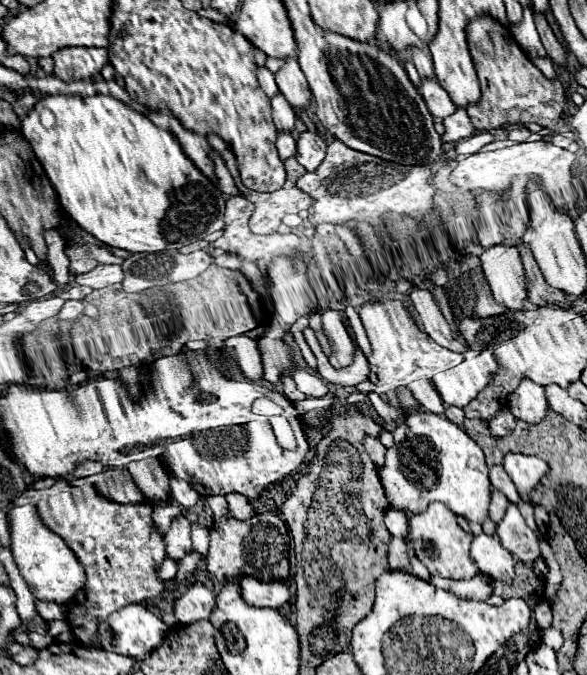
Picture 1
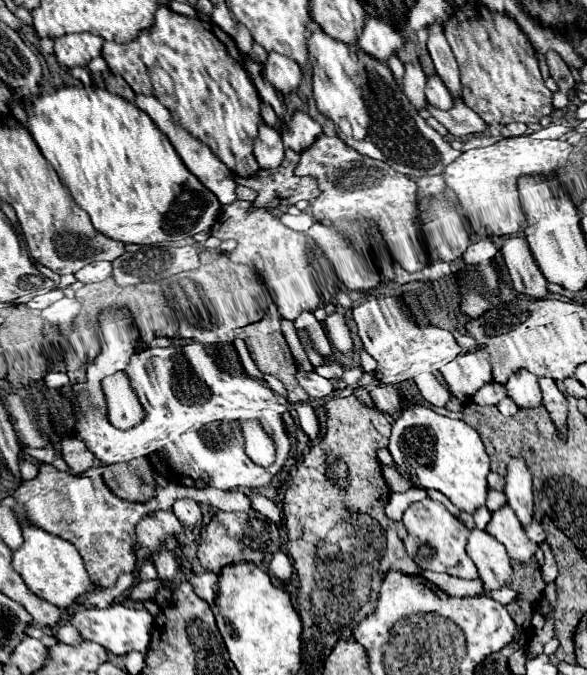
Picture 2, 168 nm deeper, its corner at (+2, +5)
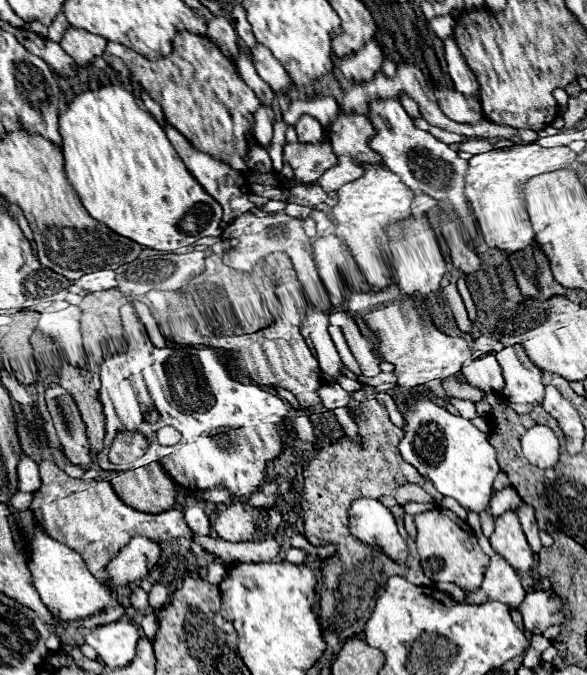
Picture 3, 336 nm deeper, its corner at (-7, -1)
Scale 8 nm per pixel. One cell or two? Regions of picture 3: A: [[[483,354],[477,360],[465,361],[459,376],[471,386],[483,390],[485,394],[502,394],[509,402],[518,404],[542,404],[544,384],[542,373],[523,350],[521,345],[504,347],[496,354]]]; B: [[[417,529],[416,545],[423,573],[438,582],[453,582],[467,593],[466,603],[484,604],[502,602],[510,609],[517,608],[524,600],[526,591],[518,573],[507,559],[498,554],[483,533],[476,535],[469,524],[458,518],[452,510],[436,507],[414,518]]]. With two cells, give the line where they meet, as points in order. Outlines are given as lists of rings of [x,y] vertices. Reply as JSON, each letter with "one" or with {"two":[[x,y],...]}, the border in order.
{"A":{"two":[[496,354],[495,357],[500,365],[504,380],[502,393]]},"B":{"two":[[476,536],[478,545],[488,561],[479,587],[467,593]]}}

